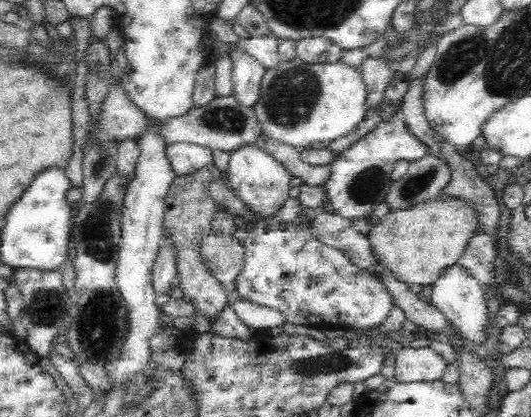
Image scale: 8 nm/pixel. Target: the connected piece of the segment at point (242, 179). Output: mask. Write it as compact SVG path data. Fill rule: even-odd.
M243 146L230 153L229 168L224 174L228 187L237 197L242 208L250 214L252 222L257 223L273 218L284 202L289 198L291 176L283 164L269 155L265 149L255 146Z

